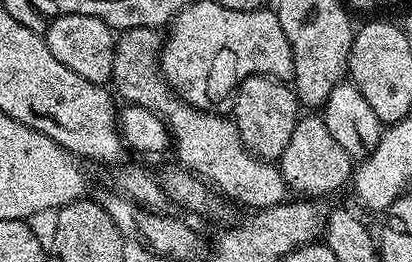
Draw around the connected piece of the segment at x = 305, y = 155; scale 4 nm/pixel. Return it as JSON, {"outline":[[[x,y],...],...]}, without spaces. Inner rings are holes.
{"outline":[[[299,116],[296,131],[292,131],[292,139],[288,139],[288,147],[284,147],[284,155],[276,162],[282,172],[282,180],[287,190],[295,189],[295,194],[306,199],[322,199],[325,193],[334,193],[342,184],[352,177],[352,158],[336,139],[332,139],[328,127],[321,116]]]}

